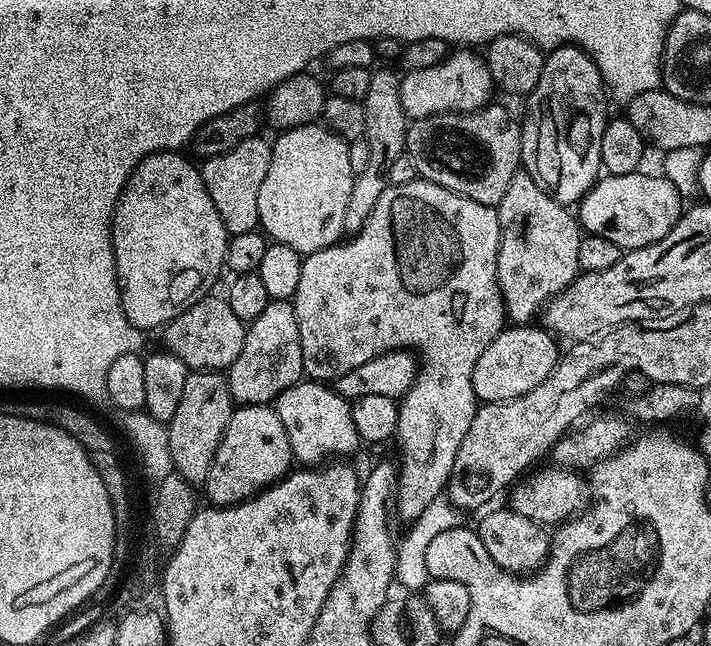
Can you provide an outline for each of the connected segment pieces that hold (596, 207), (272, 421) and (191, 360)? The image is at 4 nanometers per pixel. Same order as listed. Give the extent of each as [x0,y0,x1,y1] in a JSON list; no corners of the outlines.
[[578,170,681,250],[206,406,294,506],[163,298,246,372]]

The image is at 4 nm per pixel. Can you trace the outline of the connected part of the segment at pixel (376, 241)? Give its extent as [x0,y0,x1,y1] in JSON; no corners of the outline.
[296,178,506,522]

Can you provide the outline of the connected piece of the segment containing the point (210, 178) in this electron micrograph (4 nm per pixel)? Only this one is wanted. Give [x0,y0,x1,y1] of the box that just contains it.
[202,134,272,236]

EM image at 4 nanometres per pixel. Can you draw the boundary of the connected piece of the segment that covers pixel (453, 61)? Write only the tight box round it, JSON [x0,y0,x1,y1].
[400,50,494,122]

